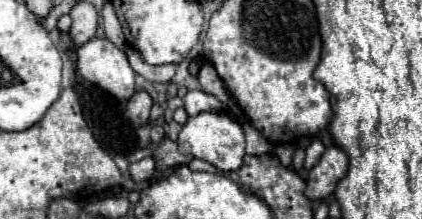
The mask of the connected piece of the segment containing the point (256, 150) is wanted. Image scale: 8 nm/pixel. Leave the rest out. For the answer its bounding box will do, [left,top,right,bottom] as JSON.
[243,121,273,155]

